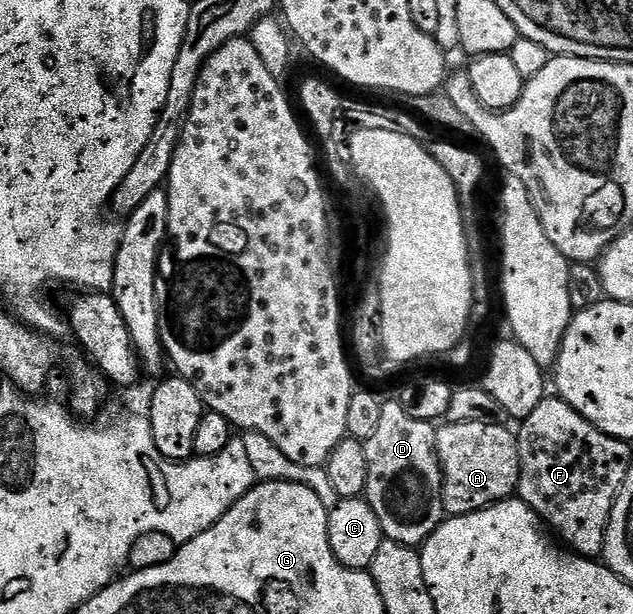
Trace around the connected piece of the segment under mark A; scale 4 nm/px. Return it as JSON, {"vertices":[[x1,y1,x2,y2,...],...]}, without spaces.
{"vertices":[[445,423,437,429,437,458,441,460,443,483,443,503,449,517,462,517,494,505,496,501,510,500,516,494,521,478,519,447,514,430,505,425,491,423]]}

